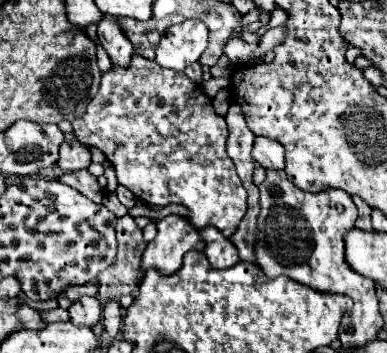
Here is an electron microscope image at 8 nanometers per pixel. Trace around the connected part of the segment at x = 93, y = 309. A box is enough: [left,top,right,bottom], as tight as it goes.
[69,296,101,326]

